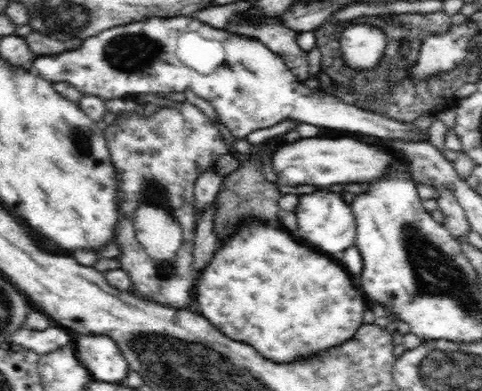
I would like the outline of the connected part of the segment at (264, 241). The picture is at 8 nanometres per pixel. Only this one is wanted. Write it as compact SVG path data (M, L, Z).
M251 218L244 224L239 224L234 229L234 232L228 235L228 238L218 242L218 248L213 254L211 261L201 270L201 275L197 278L197 302L199 302L199 310L201 310L201 314L211 322L211 324L216 325L226 337L234 341L245 341L245 344L249 343L249 345L253 345L254 349L257 349L263 357L267 357L267 359L271 359L271 361L283 363L302 360L309 356L319 355L321 351L327 351L327 349L333 349L333 347L343 345L345 341L349 341L349 339L355 335L357 328L363 324L364 311L366 310L365 296L356 286L354 278L351 277L347 271L341 271L341 269L343 269L343 267L335 265L329 257L319 255L319 253L313 253L309 247L299 245L289 233L277 229L275 225L261 223L261 221Z

